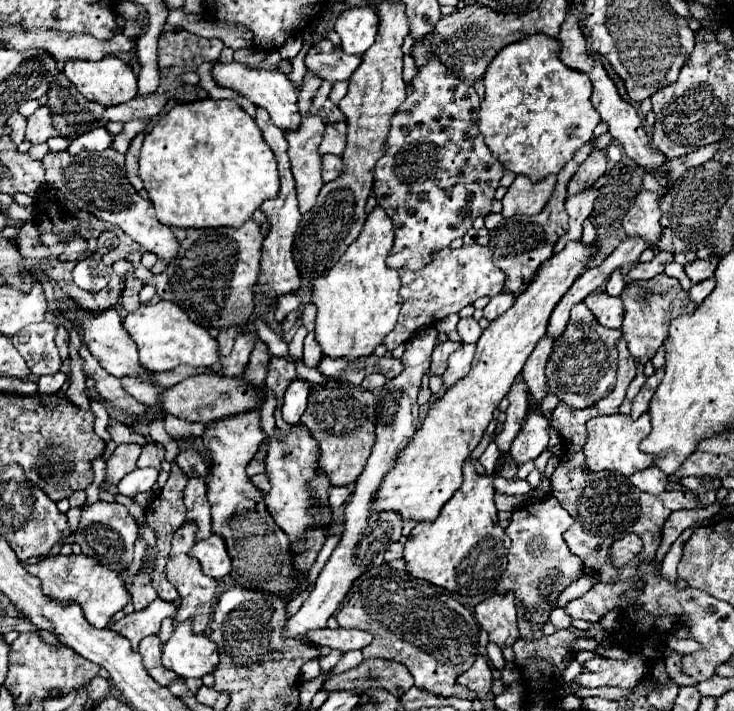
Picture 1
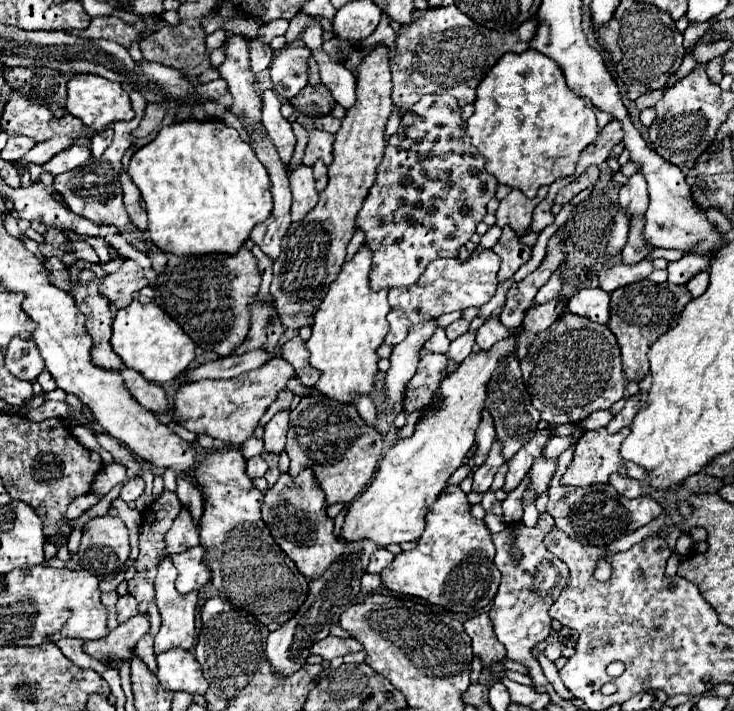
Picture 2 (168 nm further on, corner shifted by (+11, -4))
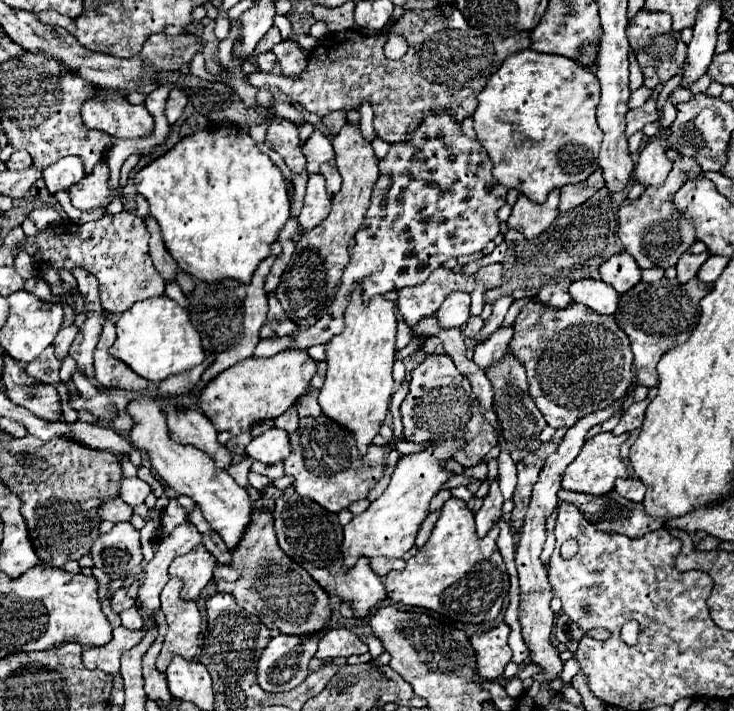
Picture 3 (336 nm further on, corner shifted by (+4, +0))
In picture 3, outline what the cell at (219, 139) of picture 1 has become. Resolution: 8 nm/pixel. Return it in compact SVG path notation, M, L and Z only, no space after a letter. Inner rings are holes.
M228 124L182 138L172 150L140 168L134 174L134 186L150 202L150 214L158 220L172 258L184 272L204 282L222 278L248 282L258 262L270 254L270 244L290 216L286 180L278 166L256 148L256 142L242 128Z

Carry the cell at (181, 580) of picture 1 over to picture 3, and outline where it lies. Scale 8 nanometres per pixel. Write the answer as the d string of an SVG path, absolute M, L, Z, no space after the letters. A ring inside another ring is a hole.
M170 578L162 588L162 612L166 614L168 634L162 644L162 652L156 660L156 668L166 672L172 656L180 654L184 658L194 658L198 654L198 636L202 632L202 616L194 600L184 600L180 596L182 582Z

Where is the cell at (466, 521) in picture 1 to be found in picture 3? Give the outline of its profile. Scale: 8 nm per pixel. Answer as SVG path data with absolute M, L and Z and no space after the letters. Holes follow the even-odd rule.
M450 498L440 512L440 518L430 534L430 540L406 562L404 570L386 574L386 594L392 602L406 606L422 606L462 622L490 622L498 616L508 596L508 572L498 552L497 525L484 536L476 536L474 514L460 498Z

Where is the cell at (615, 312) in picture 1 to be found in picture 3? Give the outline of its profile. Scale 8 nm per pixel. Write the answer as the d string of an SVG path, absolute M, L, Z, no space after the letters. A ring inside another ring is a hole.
M576 280L570 284L570 296L598 314L614 314L618 308L618 292L602 280Z

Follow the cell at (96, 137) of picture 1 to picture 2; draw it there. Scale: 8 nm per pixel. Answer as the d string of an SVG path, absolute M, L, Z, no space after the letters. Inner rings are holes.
M69 146L67 150L59 152L57 156L53 156L47 164L43 164L43 170L49 172L51 176L59 176L63 172L69 172L77 166L81 166L83 162L87 162L91 158L89 148L83 146Z

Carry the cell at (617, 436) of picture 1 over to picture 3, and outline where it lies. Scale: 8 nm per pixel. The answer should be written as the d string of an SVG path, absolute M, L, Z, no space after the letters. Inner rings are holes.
M602 432L602 434L596 434L590 440L586 440L580 454L576 456L576 460L566 468L564 478L562 478L562 488L574 490L574 492L584 492L584 494L596 494L596 496L610 492L614 488L616 478L628 476L628 468L624 466L624 462L618 456L620 444L626 438L628 438L628 434L614 436L612 432Z

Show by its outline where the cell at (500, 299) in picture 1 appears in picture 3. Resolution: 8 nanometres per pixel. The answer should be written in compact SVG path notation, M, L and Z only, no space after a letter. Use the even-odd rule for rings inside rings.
M508 350L496 364L488 366L484 372L486 372L486 376L488 376L488 380L492 382L492 388L494 388L494 412L498 414L498 420L502 424L502 436L508 444L512 460L518 464L528 454L532 454L540 448L540 444L542 444L540 442L540 432L544 430L546 420L544 420L544 416L540 414L540 410L536 408L536 404L530 398L526 368L512 354L512 350Z

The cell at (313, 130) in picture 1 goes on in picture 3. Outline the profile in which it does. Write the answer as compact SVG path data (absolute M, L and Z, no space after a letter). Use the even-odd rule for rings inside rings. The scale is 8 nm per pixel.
M310 174L298 222L302 228L314 228L314 224L320 224L320 220L324 220L328 212L330 212L330 198L326 194L326 180L322 174Z

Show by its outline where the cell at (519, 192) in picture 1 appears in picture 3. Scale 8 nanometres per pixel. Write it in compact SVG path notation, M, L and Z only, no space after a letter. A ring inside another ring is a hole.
M552 190L544 204L532 202L528 196L520 194L516 204L512 206L512 214L508 218L508 228L522 232L528 240L536 238L544 232L554 218L558 216L558 190Z

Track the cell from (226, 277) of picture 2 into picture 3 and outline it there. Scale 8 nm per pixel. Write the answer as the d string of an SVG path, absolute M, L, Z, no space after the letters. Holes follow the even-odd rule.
M276 255L264 258L258 264L248 284L240 280L232 280L232 278L224 278L218 284L208 284L198 280L196 288L190 294L186 294L186 300L190 304L188 314L190 314L192 326L200 332L204 350L216 356L216 362L202 374L202 382L198 388L204 388L220 372L252 356L260 340L260 326L266 322L266 312L268 312L268 294L264 290L264 280L275 259Z

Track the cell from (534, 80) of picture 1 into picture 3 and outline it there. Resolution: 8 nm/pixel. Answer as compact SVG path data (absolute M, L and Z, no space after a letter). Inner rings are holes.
M532 48L508 56L480 92L478 108L472 114L476 136L494 164L494 178L506 188L516 188L526 194L532 202L544 202L554 188L584 182L598 168L598 148L602 140L602 132L596 124L598 100L600 84L594 72L566 56L542 54Z

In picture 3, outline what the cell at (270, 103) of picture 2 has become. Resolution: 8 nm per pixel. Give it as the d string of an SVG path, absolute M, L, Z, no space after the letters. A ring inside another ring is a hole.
M272 120L268 126L266 144L284 158L286 166L292 172L300 174L306 170L306 160L298 138L298 126L290 120Z

